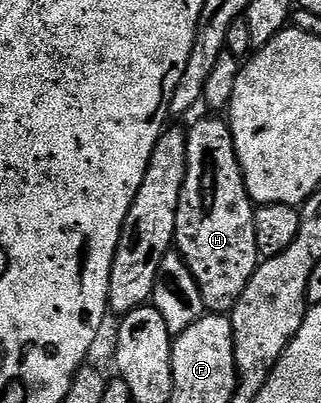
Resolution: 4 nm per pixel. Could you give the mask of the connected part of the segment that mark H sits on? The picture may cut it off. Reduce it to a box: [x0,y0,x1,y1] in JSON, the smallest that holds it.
[173,115,259,315]

